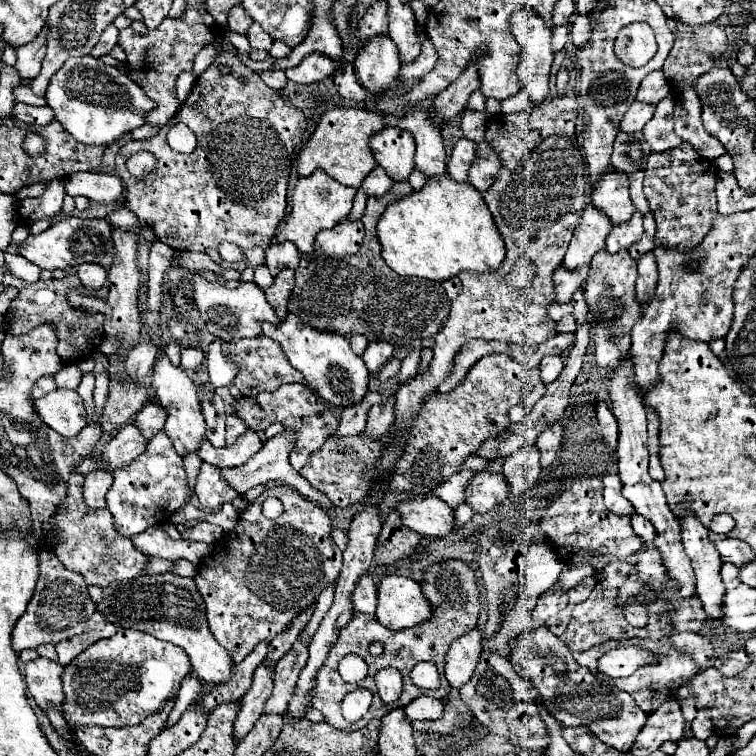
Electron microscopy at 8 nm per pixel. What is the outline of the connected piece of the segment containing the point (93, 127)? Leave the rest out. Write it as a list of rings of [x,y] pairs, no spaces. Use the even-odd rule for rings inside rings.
[[[90,55],[66,59],[62,69],[58,69],[58,73],[52,77],[44,99],[46,105],[56,111],[56,119],[62,123],[62,127],[76,141],[104,147],[116,143],[124,133],[142,127],[150,109],[154,109],[154,103],[150,103],[150,97],[146,97],[144,89],[126,73]]]

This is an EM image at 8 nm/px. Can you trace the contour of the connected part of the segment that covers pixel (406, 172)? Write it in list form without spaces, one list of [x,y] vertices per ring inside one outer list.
[[[384,127],[368,139],[368,147],[380,167],[394,179],[406,181],[414,169],[414,137],[398,127]]]

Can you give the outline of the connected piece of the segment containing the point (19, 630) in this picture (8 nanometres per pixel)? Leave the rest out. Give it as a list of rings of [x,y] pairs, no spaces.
[[[38,549],[40,557],[40,579],[34,591],[32,601],[26,607],[26,613],[16,621],[12,629],[12,649],[22,653],[24,649],[36,649],[42,643],[60,643],[74,635],[80,635],[86,629],[90,615],[96,611],[94,601],[86,591],[84,577],[80,573],[64,569],[58,557],[52,551]]]

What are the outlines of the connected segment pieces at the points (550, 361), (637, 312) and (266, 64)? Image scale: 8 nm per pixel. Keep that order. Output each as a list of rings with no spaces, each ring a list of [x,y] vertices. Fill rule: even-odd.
[[[548,355],[548,357],[544,357],[542,363],[540,363],[540,377],[542,377],[542,383],[548,385],[548,383],[552,383],[554,379],[558,379],[558,375],[560,375],[562,369],[564,369],[562,357],[558,357],[558,355]]]
[[[620,249],[618,253],[598,251],[592,257],[590,273],[586,279],[584,295],[590,313],[596,317],[596,361],[602,367],[616,369],[620,355],[630,349],[630,329],[642,317],[642,307],[636,303],[634,283],[636,283],[636,261],[628,255],[628,249]]]
[[[268,55],[268,57],[264,59],[264,61],[258,61],[258,63],[256,63],[256,61],[252,61],[252,59],[248,59],[248,57],[246,57],[246,59],[242,61],[242,63],[244,63],[246,67],[250,67],[252,71],[256,71],[256,73],[260,73],[260,71],[266,71],[266,69],[272,69],[272,65],[274,65],[274,61],[276,61],[276,59]]]

